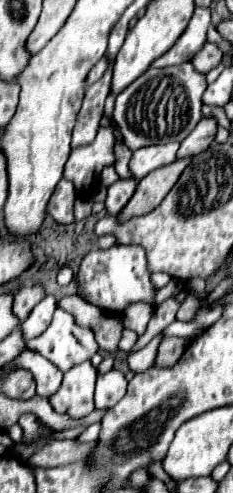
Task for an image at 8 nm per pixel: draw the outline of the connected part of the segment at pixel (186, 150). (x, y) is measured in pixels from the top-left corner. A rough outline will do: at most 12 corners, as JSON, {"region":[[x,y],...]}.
{"region":[[201,118],[181,142],[177,158],[189,158],[207,150],[215,140],[217,120]]}

